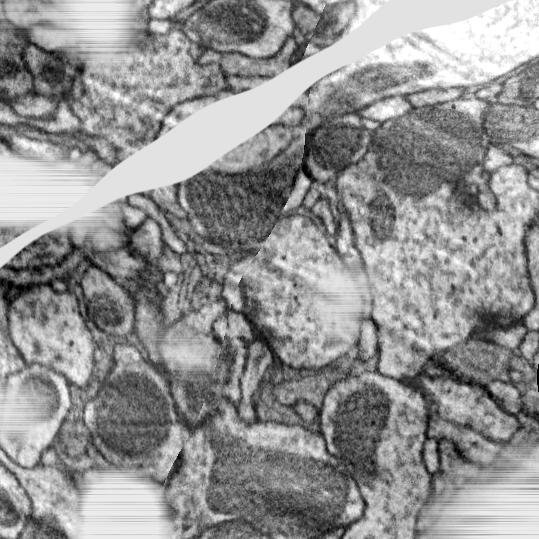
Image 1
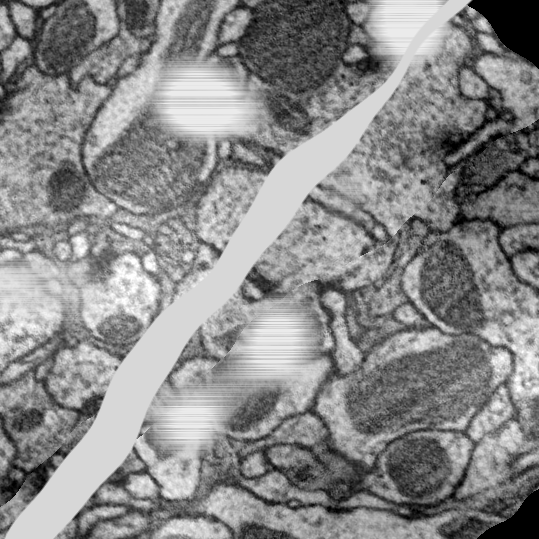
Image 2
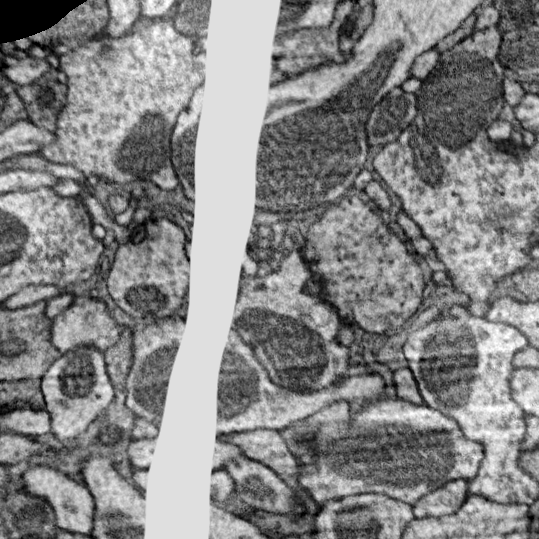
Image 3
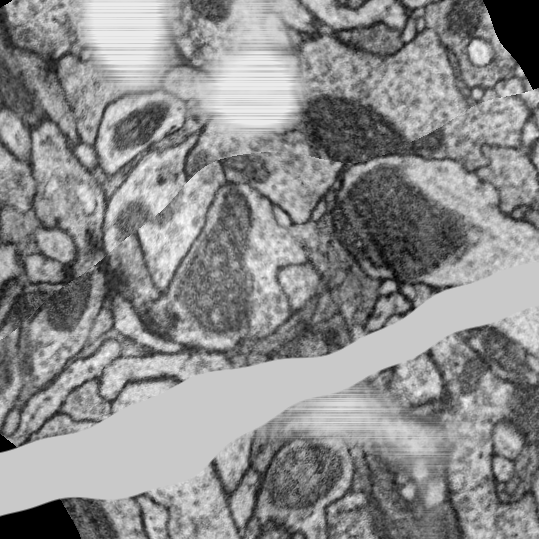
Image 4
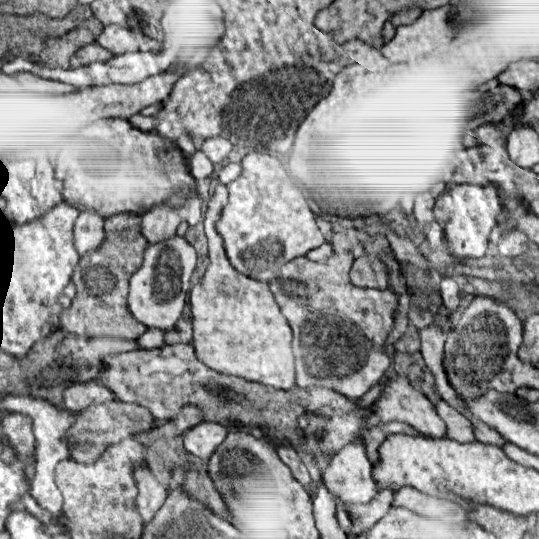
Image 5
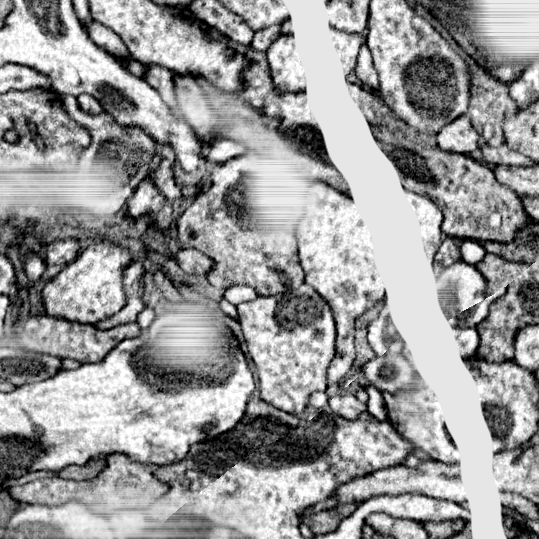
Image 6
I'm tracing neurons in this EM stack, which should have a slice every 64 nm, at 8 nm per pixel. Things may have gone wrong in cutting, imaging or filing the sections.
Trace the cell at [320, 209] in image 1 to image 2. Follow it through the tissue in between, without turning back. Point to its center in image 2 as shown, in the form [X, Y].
[240, 151]

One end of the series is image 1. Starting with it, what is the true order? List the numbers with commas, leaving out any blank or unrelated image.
1, 2, 3, 4, 5, 6

